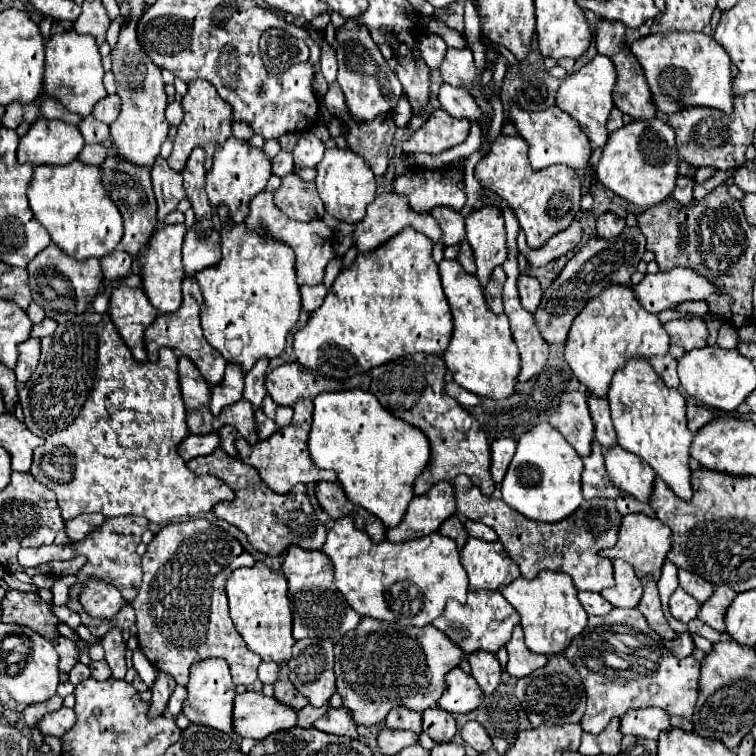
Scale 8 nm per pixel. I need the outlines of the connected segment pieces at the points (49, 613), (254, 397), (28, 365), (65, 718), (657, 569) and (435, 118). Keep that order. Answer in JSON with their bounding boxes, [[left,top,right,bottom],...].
[[1,589,61,641],[243,359,269,409],[15,339,39,383],[37,707,75,737],[601,513,671,579],[403,109,469,153]]

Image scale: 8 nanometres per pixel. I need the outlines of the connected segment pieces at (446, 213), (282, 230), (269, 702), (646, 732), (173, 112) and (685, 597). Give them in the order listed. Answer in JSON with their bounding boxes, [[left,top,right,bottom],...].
[[431,209,465,245],[245,191,335,285],[233,691,297,739],[621,709,669,739],[167,101,183,125],[669,587,701,623]]

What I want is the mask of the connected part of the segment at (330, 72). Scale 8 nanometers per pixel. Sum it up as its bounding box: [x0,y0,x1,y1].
[321,41,337,83]

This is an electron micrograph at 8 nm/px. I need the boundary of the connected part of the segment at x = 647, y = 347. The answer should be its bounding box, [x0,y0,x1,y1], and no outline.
[565,285,669,397]

